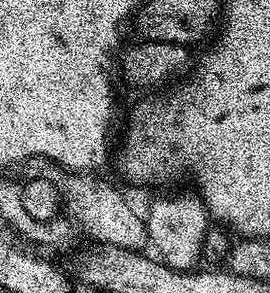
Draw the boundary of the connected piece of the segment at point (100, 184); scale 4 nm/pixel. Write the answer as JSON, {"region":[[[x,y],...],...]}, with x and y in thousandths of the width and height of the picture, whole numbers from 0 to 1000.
{"region":[[[233,590],[207,608],[237,730],[381,843],[533,853],[548,833],[533,744],[470,693],[452,659],[367,597]]]}

